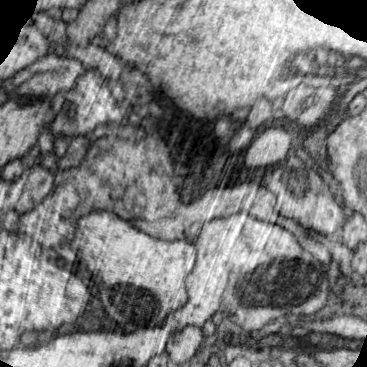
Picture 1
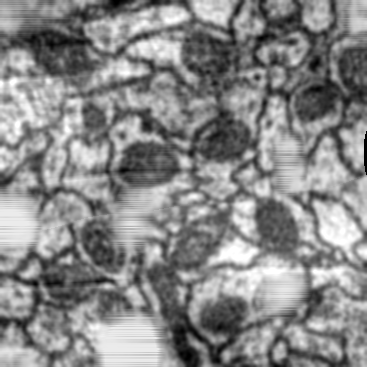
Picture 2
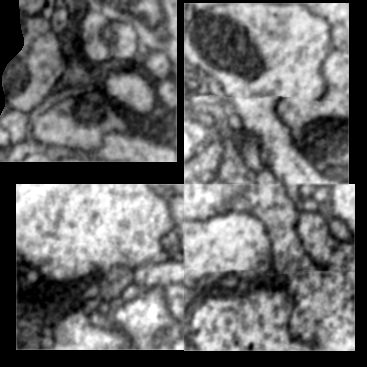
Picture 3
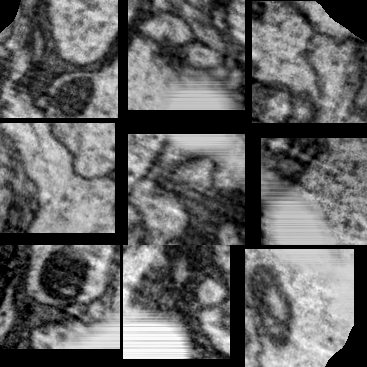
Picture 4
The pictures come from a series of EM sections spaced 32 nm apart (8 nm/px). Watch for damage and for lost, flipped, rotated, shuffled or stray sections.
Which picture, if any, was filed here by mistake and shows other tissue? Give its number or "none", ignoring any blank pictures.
2

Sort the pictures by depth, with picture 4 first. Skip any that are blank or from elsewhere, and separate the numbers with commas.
4, 3, 1

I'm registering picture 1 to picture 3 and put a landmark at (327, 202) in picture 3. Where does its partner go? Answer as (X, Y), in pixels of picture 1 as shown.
(37, 149)

